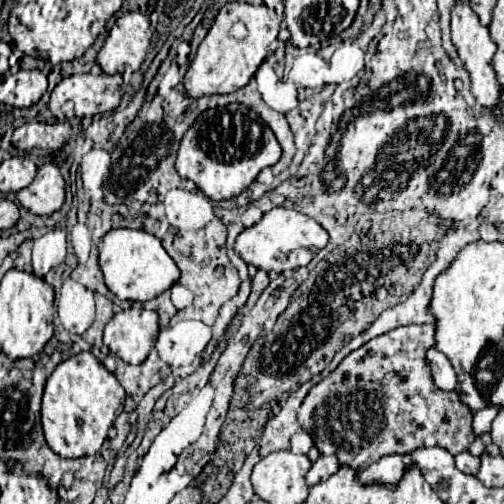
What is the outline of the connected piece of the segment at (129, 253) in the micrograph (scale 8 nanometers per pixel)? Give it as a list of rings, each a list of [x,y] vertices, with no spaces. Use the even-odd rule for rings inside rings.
[[[118,228],[110,230],[102,242],[100,242],[100,270],[104,276],[104,282],[112,294],[116,294],[120,300],[134,300],[134,302],[146,302],[164,290],[168,290],[178,278],[180,270],[174,264],[174,260],[166,254],[160,240],[146,230],[130,230],[130,228]]]

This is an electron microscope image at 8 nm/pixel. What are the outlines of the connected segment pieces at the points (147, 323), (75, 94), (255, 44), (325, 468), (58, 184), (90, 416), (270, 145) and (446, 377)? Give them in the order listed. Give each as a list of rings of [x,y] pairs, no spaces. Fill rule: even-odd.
[[[132,304],[128,310],[114,314],[104,328],[104,344],[112,354],[128,364],[142,364],[154,348],[158,336],[158,312]]]
[[[76,74],[76,76],[68,76],[64,78],[50,96],[48,108],[50,112],[62,122],[66,116],[76,116],[76,118],[84,118],[84,116],[94,116],[94,114],[102,114],[108,110],[114,110],[120,104],[124,90],[122,90],[122,76],[114,74]]]
[[[230,2],[224,4],[208,30],[206,38],[200,42],[196,50],[196,58],[188,66],[184,74],[184,90],[186,96],[196,100],[202,96],[212,96],[212,94],[232,94],[240,88],[244,88],[250,78],[256,74],[258,66],[264,62],[264,58],[270,52],[270,46],[276,42],[280,32],[280,22],[274,10],[268,6],[252,6],[246,2]],[[234,24],[244,24],[246,26],[246,36],[244,38],[234,38],[232,36],[232,26]]]
[[[332,454],[332,456],[320,456],[320,458],[312,464],[310,472],[306,474],[306,484],[308,484],[308,486],[316,486],[318,482],[330,478],[338,468],[340,468],[340,464],[338,464],[338,458],[336,458],[334,454]]]
[[[50,162],[50,164],[42,164],[38,168],[34,182],[30,186],[22,188],[16,194],[16,198],[32,214],[48,216],[48,214],[60,210],[60,206],[64,204],[64,198],[66,198],[64,186],[66,184],[64,184],[64,178],[62,178],[58,166]]]
[[[80,352],[56,366],[42,398],[42,428],[48,446],[62,458],[96,454],[124,408],[124,388],[92,352]]]
[[[228,104],[226,108],[202,112],[188,128],[178,148],[176,170],[216,202],[238,196],[256,180],[262,168],[274,166],[280,160],[280,154],[282,148],[274,132],[258,114],[242,104]]]
[[[430,348],[428,354],[426,354],[426,360],[432,368],[432,378],[434,378],[434,384],[440,388],[440,390],[446,390],[446,392],[452,392],[456,388],[456,372],[450,364],[450,360],[438,352],[436,348]]]

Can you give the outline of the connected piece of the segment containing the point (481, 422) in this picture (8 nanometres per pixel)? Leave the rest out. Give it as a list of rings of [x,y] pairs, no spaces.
[[[488,406],[486,410],[480,410],[478,414],[474,414],[474,424],[472,424],[474,434],[482,436],[482,434],[490,432],[490,424],[492,424],[492,420],[494,420],[496,414],[498,414],[496,406]]]

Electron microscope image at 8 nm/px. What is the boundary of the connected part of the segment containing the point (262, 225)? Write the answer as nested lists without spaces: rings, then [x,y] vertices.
[[[272,208],[262,216],[258,224],[252,228],[246,228],[234,244],[234,250],[242,256],[246,264],[252,264],[266,272],[284,272],[284,270],[296,270],[302,266],[308,266],[310,260],[316,256],[318,250],[322,250],[328,244],[328,232],[310,216],[288,210],[288,208]]]

